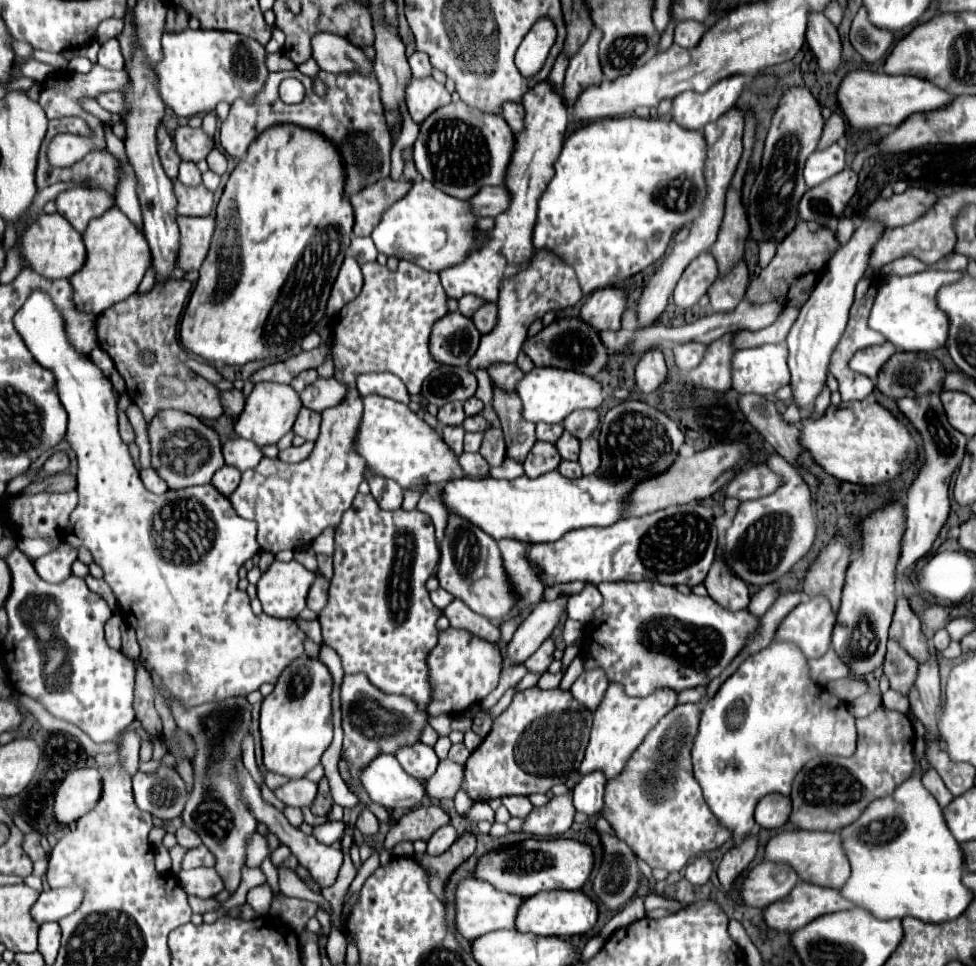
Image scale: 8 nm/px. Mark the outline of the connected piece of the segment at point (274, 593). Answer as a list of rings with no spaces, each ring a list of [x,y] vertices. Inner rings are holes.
[[[297,560],[273,562],[257,582],[263,612],[277,618],[297,618],[313,582],[315,572],[309,572]]]

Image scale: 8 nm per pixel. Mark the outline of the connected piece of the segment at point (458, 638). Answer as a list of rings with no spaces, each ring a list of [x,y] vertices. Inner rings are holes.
[[[447,628],[439,634],[439,644],[429,654],[427,664],[429,664],[431,684],[435,688],[433,700],[427,712],[431,716],[441,712],[459,714],[471,708],[473,704],[481,702],[497,686],[499,672],[501,672],[501,652],[495,644],[481,640],[477,636],[471,636],[465,630]]]

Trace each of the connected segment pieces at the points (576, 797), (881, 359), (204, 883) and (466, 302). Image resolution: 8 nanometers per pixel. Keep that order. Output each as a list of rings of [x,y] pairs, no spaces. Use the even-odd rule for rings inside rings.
[[[591,772],[581,778],[573,790],[573,806],[585,816],[595,816],[603,810],[605,796],[605,776],[601,772]]]
[[[885,342],[881,346],[869,346],[869,348],[863,348],[859,350],[851,362],[849,362],[849,368],[853,372],[859,372],[859,374],[865,374],[869,376],[873,382],[877,380],[877,372],[879,368],[889,360],[889,356],[895,352],[895,346],[891,342]]]
[[[193,868],[179,872],[179,884],[189,896],[213,898],[223,890],[223,882],[217,876],[215,868]]]
[[[467,294],[467,296],[459,298],[457,302],[459,302],[459,312],[461,312],[463,316],[467,316],[467,318],[471,318],[473,312],[483,304],[483,300],[481,300],[479,296],[473,296],[473,294]]]

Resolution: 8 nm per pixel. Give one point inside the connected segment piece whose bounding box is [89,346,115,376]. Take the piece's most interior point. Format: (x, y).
(99, 357)

